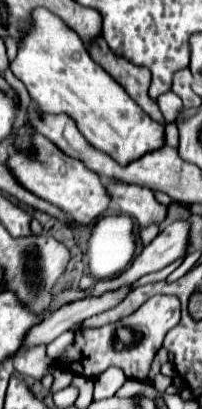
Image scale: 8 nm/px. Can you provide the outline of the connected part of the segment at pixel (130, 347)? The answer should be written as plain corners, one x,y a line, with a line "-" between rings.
156,295
150,301
146,301
138,311
134,311
132,315
124,317
122,321
118,321
114,325
76,331
76,341
68,347
68,351
82,347
82,357
94,359
94,365
86,365
84,361
68,363
68,359
64,359
64,363
68,365
68,369
72,373
86,375
90,379
114,365
114,367
120,367
128,379
146,381
152,361
154,361
158,349
162,347
166,333
172,327
176,327
178,321
180,321
180,299
176,295

